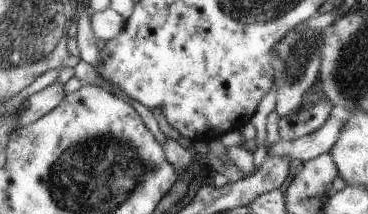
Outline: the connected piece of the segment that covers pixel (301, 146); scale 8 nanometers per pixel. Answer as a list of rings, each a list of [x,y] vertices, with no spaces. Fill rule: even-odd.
[[[329,116],[325,123],[317,129],[312,130],[307,135],[291,141],[278,140],[266,149],[266,157],[282,156],[290,157],[291,160],[307,161],[323,152],[329,151],[334,141],[338,138],[343,127],[343,122]]]

